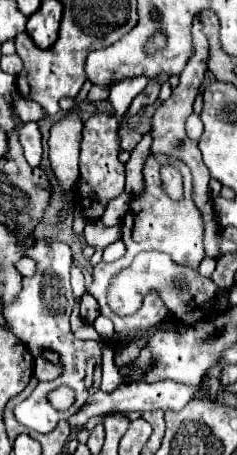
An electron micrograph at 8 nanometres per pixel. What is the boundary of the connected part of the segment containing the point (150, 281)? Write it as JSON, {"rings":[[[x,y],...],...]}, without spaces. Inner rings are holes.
{"rings":[[[143,252],[139,254],[133,264],[129,268],[125,268],[121,274],[117,274],[115,282],[111,282],[109,286],[109,307],[113,312],[119,314],[119,316],[128,316],[134,314],[140,309],[143,299],[149,292],[157,292],[163,300],[165,300],[165,306],[167,310],[175,316],[177,322],[181,324],[189,324],[185,320],[181,320],[181,312],[183,312],[183,302],[193,302],[195,296],[219,296],[219,288],[217,284],[211,280],[211,278],[205,278],[201,276],[197,270],[191,270],[191,268],[183,268],[179,264],[173,264],[173,260],[169,256],[165,256],[163,252]],[[181,278],[187,278],[189,280],[189,286],[185,288],[173,288],[173,280],[181,280]]]}

